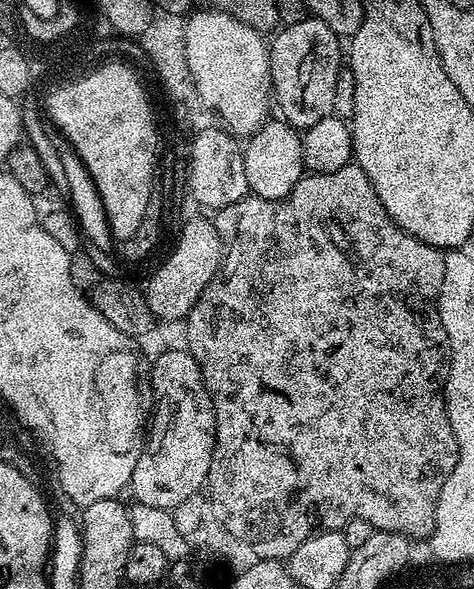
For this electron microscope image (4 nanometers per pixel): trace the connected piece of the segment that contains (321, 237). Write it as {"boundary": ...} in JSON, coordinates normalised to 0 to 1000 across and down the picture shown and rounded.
{"boundary":[[[749,275],[722,282],[722,289],[646,295],[629,309],[629,316],[620,316],[620,323],[612,323],[612,329],[603,329],[603,336],[593,340],[563,340],[530,329],[513,333],[502,343],[462,355],[454,362],[451,379],[464,399],[464,411],[473,416],[473,431],[464,445],[464,457],[456,460],[456,470],[441,479],[435,492],[426,492],[418,513],[409,513],[409,520],[392,538],[392,552],[397,550],[392,596],[411,608],[426,628],[426,642],[435,649],[447,688],[456,698],[456,756],[435,823],[435,842],[445,851],[454,878],[477,902],[523,930],[534,946],[593,954],[605,952],[608,944],[620,941],[620,934],[629,934],[637,920],[646,920],[646,913],[654,913],[667,903],[724,898],[726,890],[738,886],[738,879],[764,879],[764,886],[781,886],[781,893],[795,903],[876,902],[878,912],[888,912],[886,903],[899,903],[907,895],[911,864],[924,862],[924,839],[932,839],[932,825],[941,825],[941,812],[949,812],[966,784],[966,750],[949,723],[945,689],[937,684],[937,652],[945,645],[945,576],[920,518],[932,492],[937,428],[873,404],[857,390],[835,382],[831,370],[814,363],[814,350],[806,350],[797,329],[789,329],[789,316],[781,316],[781,302],[772,302],[772,295]]]}

